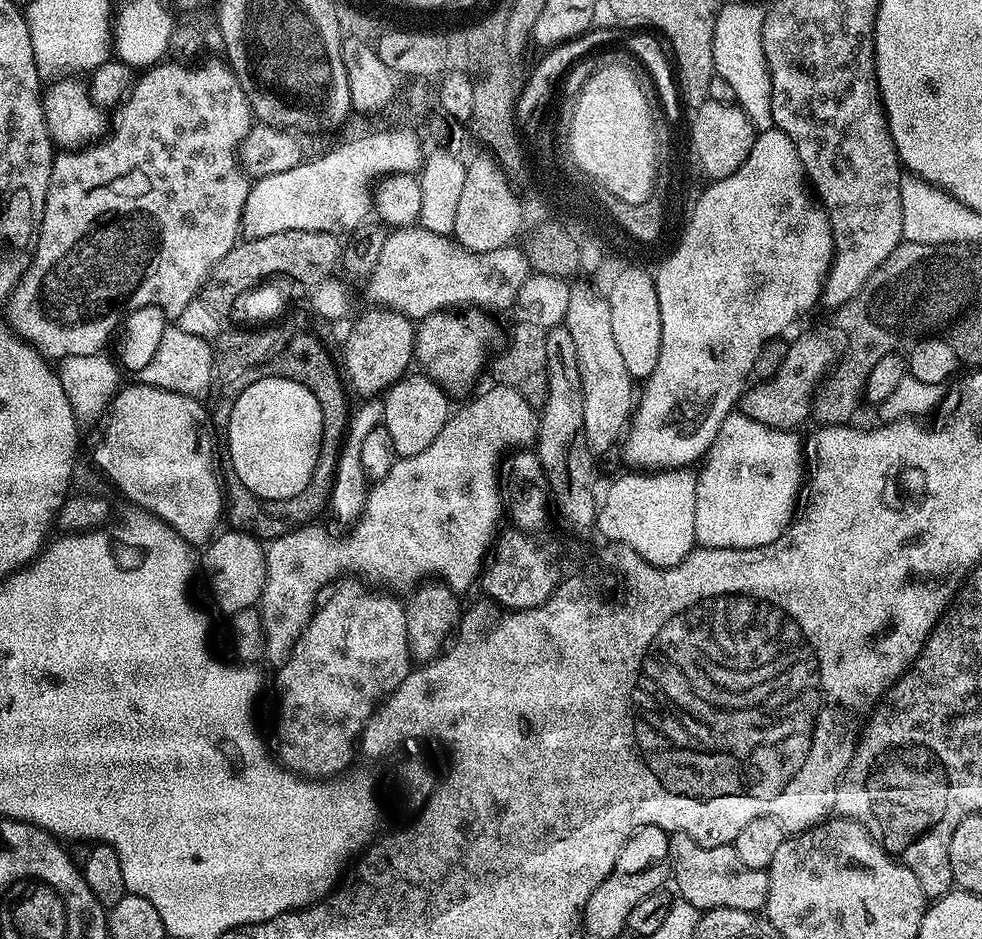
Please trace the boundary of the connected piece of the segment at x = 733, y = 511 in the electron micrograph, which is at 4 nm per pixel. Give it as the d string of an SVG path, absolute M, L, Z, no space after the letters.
M740 414L726 417L718 434L712 439L706 455L703 457L704 469L696 476L696 493L694 494L694 535L696 544L701 548L757 548L774 542L785 532L788 525L792 523L794 513L798 508L798 497L802 492L802 485L806 480L806 448L800 445L801 433L786 428L768 428L765 424L759 424L750 417Z

